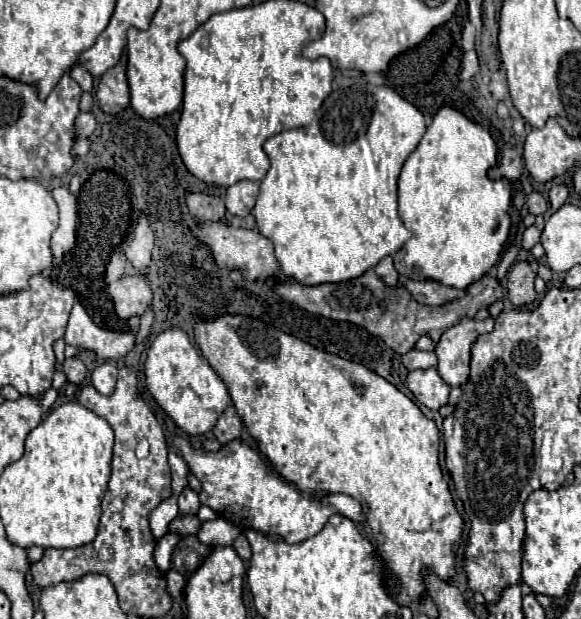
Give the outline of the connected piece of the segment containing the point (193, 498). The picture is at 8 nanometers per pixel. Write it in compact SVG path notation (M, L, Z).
M185 488L177 500L179 500L179 516L185 516L185 514L195 516L199 512L201 502L199 502L199 496L191 488Z

